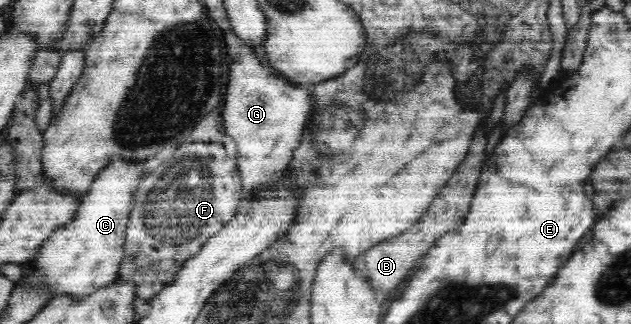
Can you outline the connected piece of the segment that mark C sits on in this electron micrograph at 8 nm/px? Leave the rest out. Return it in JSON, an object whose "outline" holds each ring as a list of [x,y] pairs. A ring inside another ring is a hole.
{"outline":[[[113,158],[109,168],[105,168],[91,184],[75,220],[54,232],[55,236],[50,236],[32,258],[30,264],[38,264],[38,271],[46,276],[46,284],[50,284],[51,301],[60,293],[66,293],[67,297],[87,297],[115,280],[124,257],[129,210],[134,204],[135,190],[138,191],[146,175],[145,163]]]}

